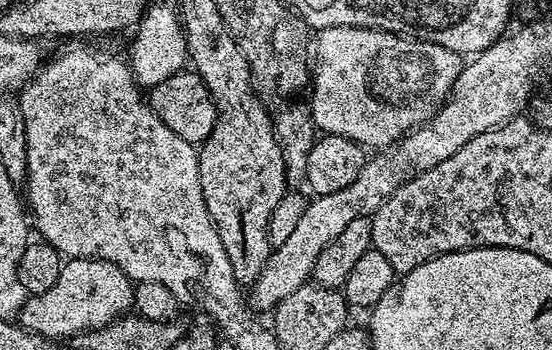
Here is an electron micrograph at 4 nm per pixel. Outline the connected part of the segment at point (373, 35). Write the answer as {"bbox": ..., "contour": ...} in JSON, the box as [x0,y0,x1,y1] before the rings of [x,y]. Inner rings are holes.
{"bbox":[309,26,464,148],"contour":[[[370,26],[325,28],[313,38],[313,77],[309,87],[311,119],[323,134],[340,134],[364,148],[386,148],[438,112],[464,65],[464,59],[457,52],[419,36],[393,34]]]}

